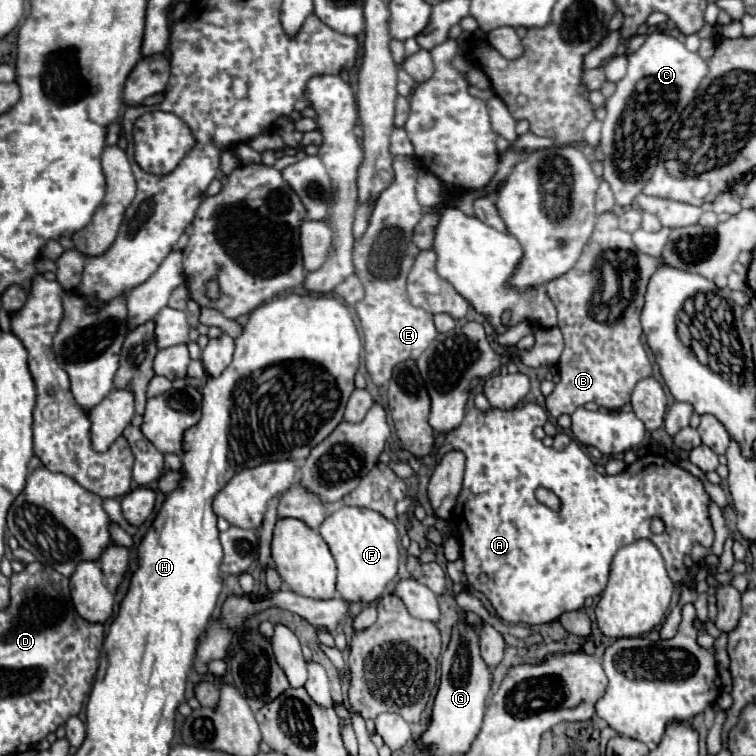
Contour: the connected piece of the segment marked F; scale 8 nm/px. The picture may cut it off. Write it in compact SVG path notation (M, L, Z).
M342 506L322 522L318 532L330 546L330 552L338 564L338 580L336 580L338 594L346 602L370 604L378 600L398 574L400 550L394 522L386 520L382 514L370 508Z

